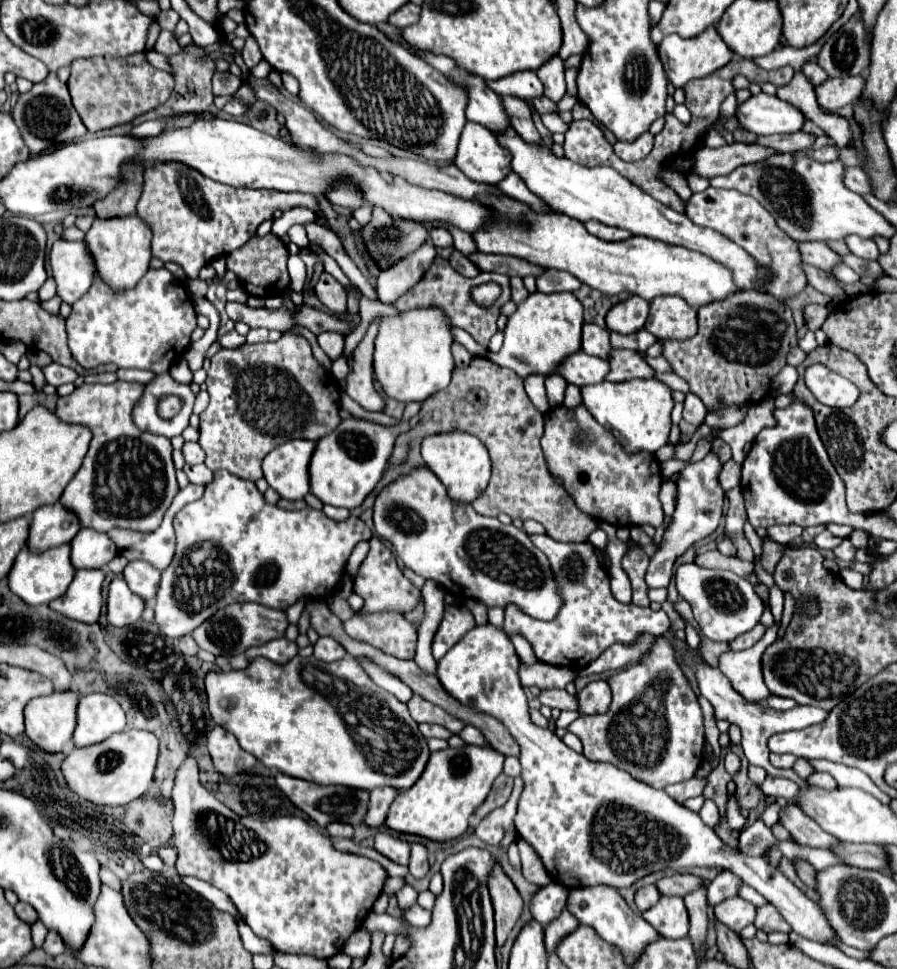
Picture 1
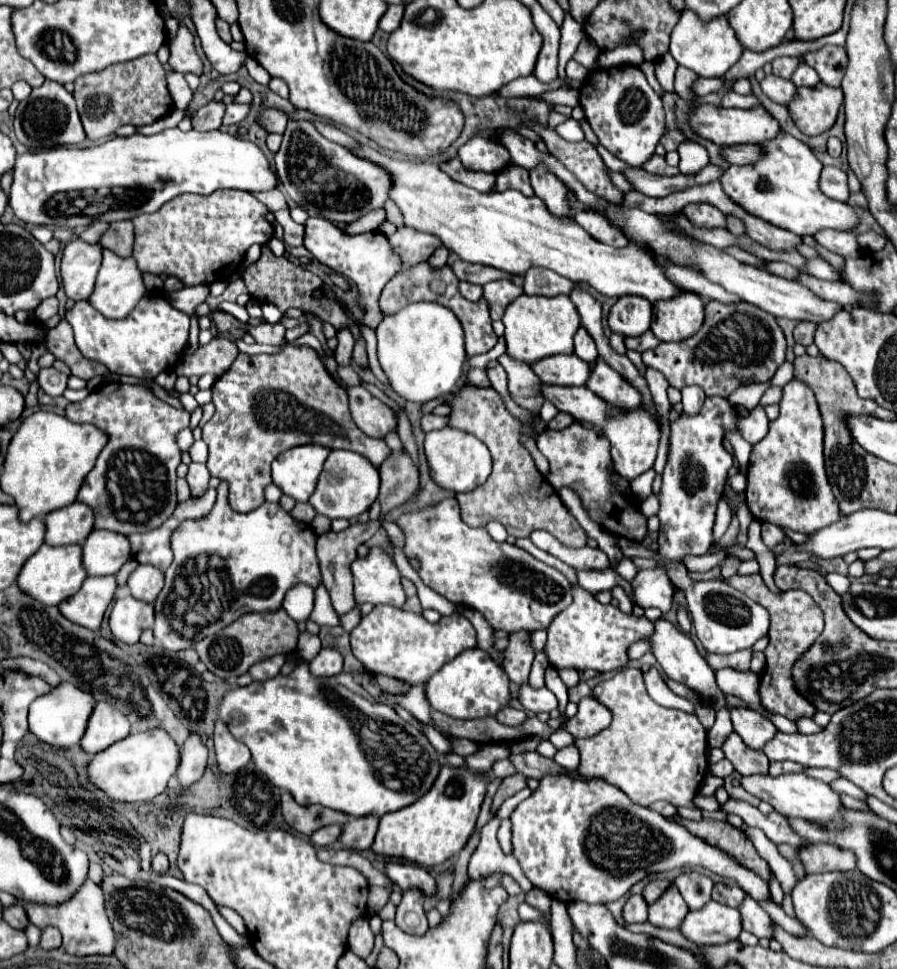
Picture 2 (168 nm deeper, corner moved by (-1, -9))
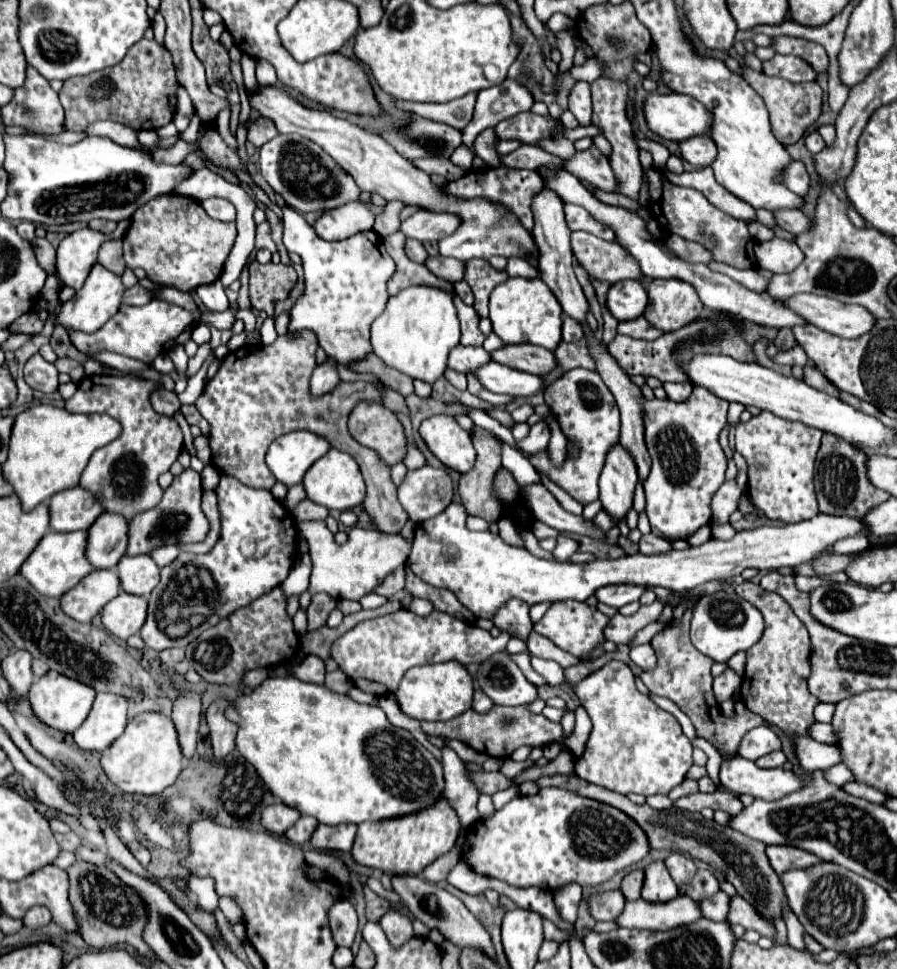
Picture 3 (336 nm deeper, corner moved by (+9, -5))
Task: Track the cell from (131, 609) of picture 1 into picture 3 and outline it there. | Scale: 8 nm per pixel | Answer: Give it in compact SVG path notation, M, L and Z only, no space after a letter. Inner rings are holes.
M121 591L115 599L111 599L103 607L101 621L111 635L127 639L139 633L139 629L145 623L145 615L147 615L147 599Z

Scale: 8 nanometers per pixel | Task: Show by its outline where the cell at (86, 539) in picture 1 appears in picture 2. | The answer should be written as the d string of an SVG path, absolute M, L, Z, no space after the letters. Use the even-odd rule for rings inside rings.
M95 529L83 545L83 565L89 575L115 575L127 559L131 559L131 545L121 533Z

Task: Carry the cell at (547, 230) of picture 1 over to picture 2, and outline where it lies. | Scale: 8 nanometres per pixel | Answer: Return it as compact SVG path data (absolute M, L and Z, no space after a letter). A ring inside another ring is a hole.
M363 143L349 151L389 173L389 199L399 207L405 225L437 235L447 249L467 263L481 263L517 275L523 275L529 267L545 267L573 283L585 281L607 297L641 295L655 303L683 293L663 275L649 251L637 249L637 245L617 249L595 241L575 219L551 215L539 197L525 197L519 191L481 193L453 181L433 163L397 161Z

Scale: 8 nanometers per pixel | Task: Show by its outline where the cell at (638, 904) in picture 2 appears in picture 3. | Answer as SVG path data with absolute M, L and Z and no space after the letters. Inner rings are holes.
M607 891L597 897L591 897L589 909L597 921L615 921L619 917L619 913L623 913L625 903L627 903L627 899L623 897L623 893Z

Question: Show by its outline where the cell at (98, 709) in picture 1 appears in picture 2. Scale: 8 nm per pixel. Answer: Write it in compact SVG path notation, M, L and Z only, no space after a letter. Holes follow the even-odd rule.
M101 701L95 705L87 731L81 739L81 747L87 753L95 755L127 735L129 735L129 719L119 709L113 709L113 705Z

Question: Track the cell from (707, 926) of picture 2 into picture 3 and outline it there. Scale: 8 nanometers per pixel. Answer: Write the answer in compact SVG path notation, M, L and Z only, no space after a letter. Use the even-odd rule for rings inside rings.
M675 897L667 905L651 905L643 899L627 901L625 911L619 915L619 927L649 929L649 931L669 931L675 927L691 925L703 919L699 903L691 897Z

